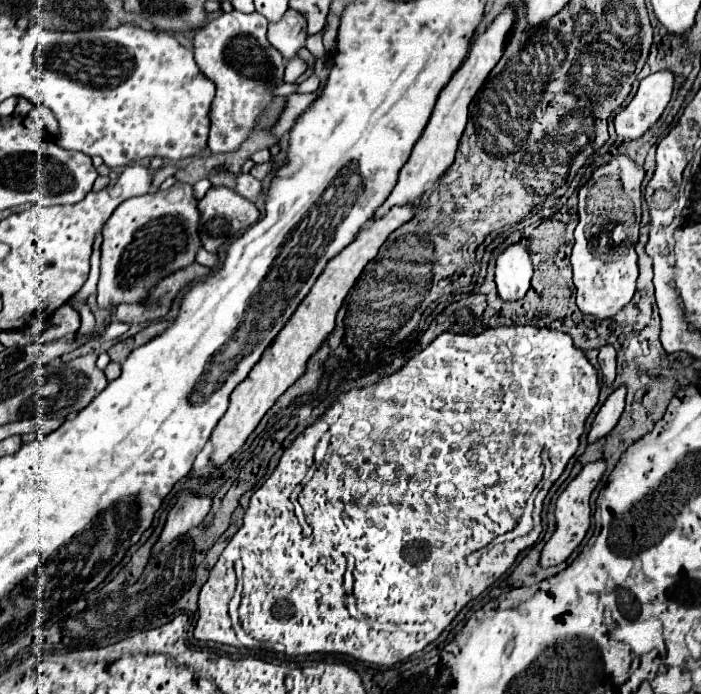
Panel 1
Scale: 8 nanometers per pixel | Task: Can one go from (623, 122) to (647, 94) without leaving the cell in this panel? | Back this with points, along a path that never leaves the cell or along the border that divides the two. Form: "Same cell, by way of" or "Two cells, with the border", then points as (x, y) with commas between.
Same cell, by way of (636, 110)

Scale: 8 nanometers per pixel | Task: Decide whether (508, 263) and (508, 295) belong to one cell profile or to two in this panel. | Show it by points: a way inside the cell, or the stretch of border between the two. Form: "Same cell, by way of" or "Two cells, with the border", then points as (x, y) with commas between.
Same cell, by way of (511, 279)

